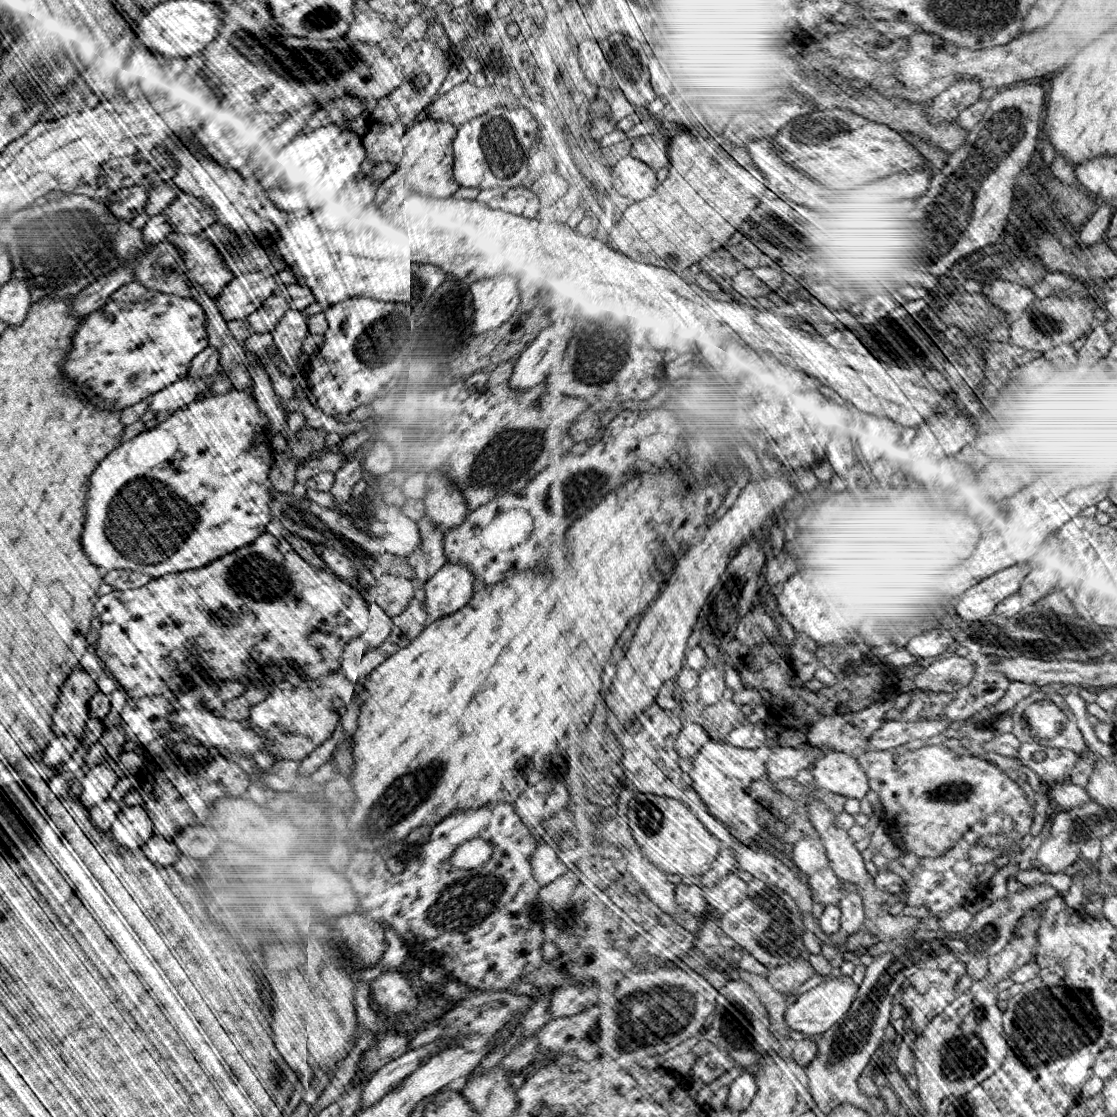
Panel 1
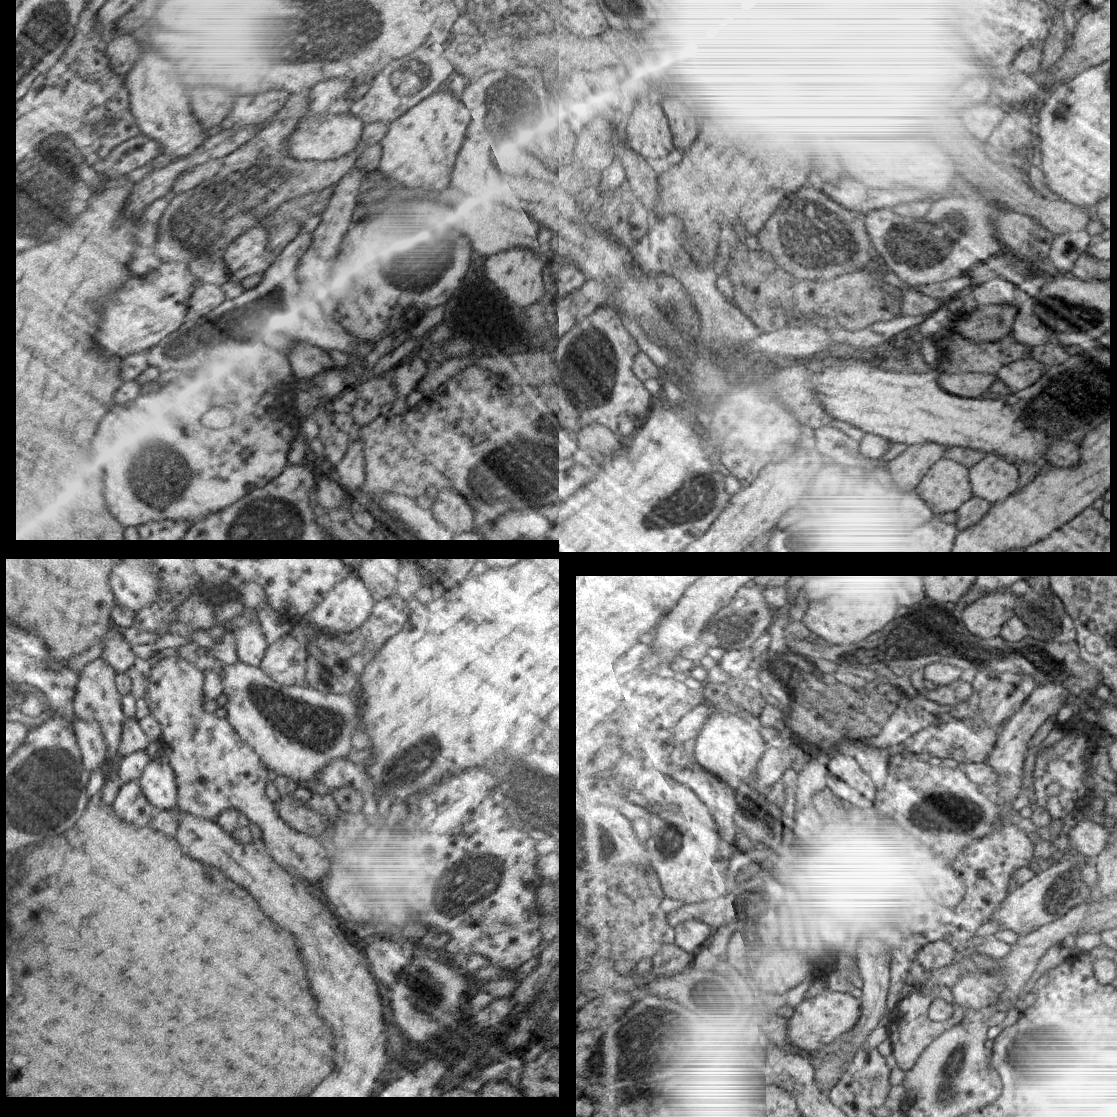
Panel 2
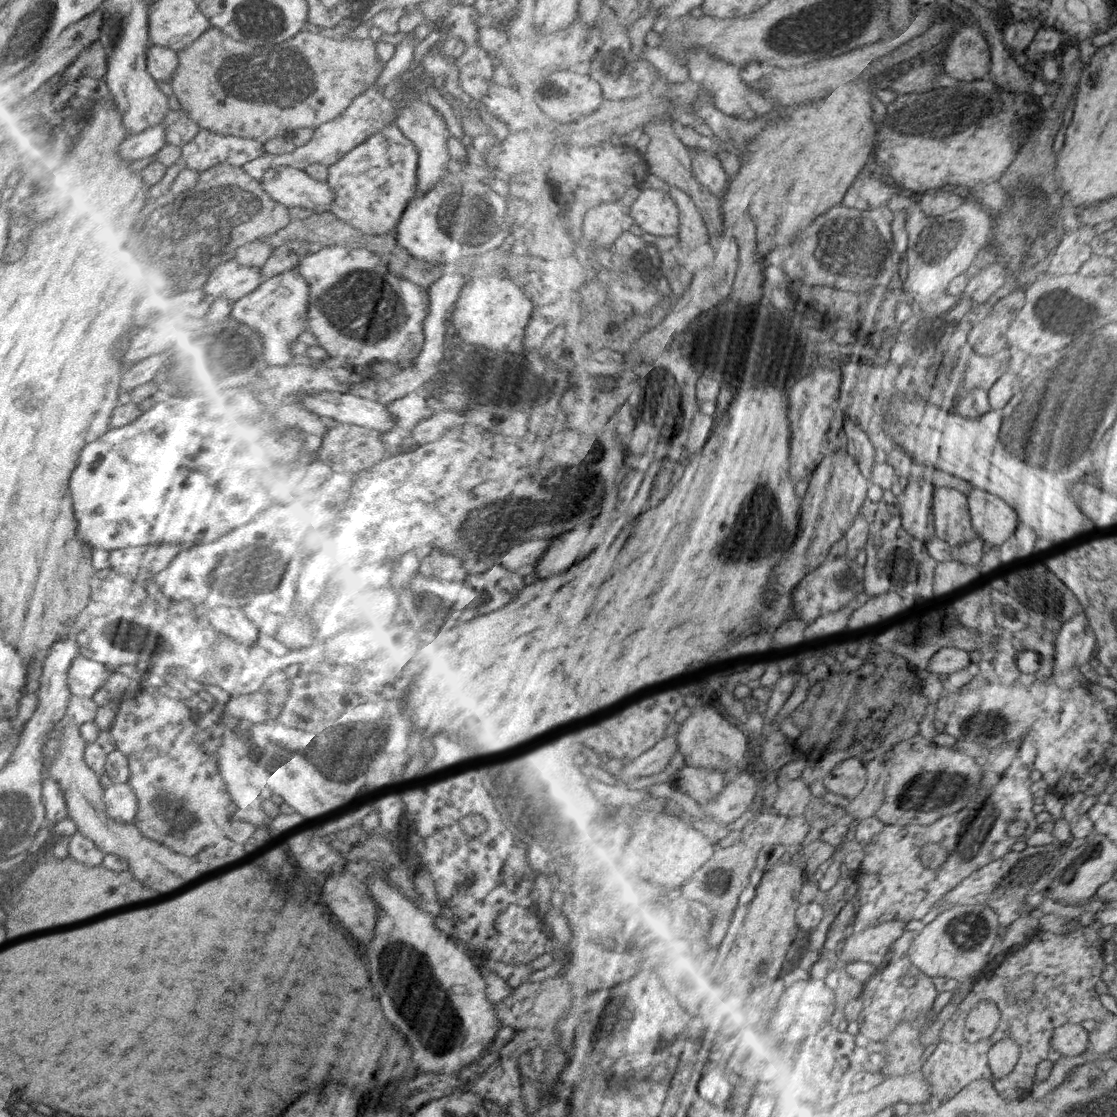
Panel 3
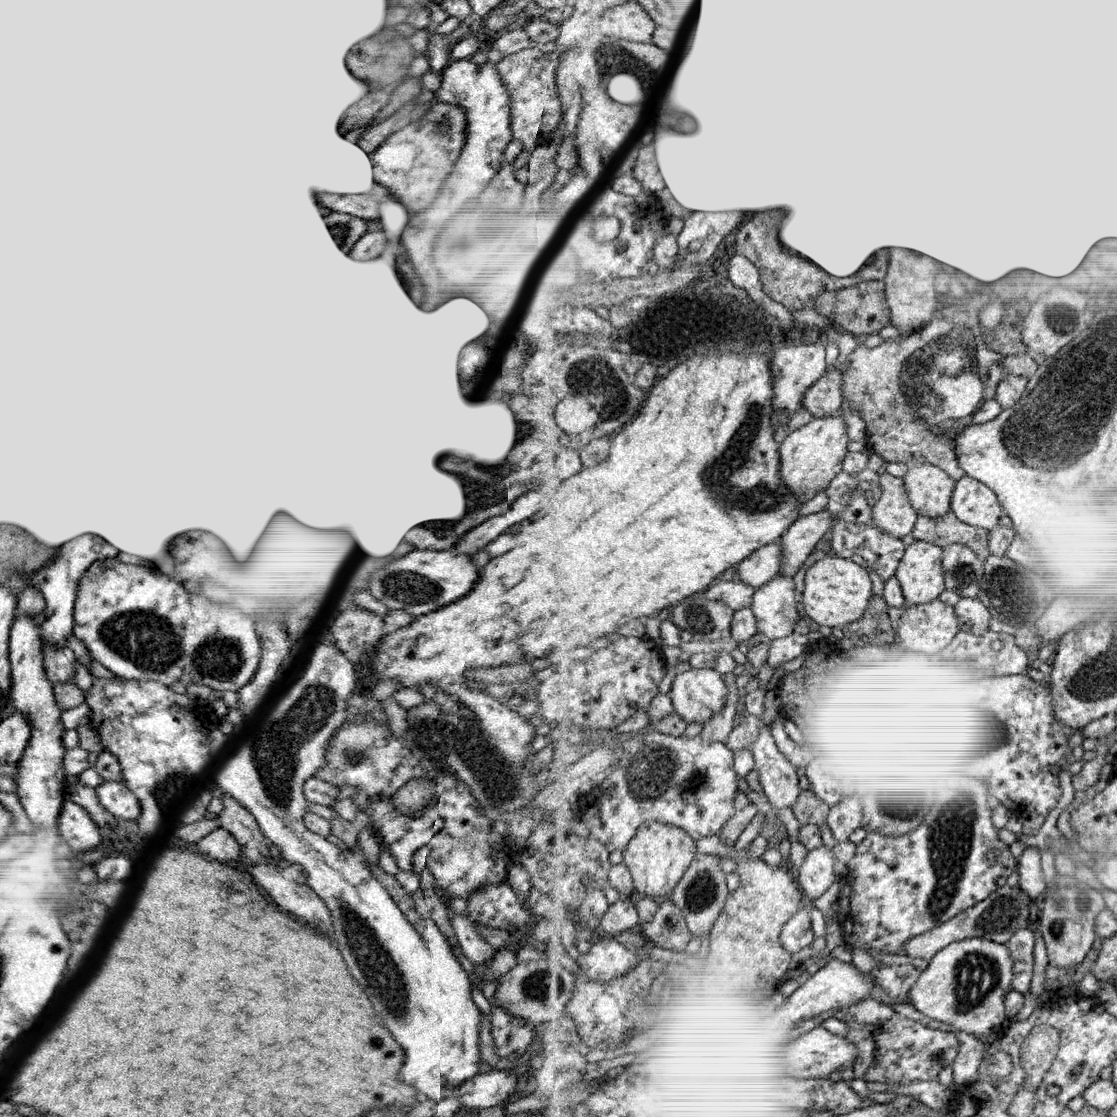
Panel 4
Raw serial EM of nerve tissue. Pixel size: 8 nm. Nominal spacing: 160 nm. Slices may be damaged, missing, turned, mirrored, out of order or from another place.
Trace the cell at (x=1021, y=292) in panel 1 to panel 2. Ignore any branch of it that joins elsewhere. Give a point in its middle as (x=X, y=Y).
(x=997, y=292)

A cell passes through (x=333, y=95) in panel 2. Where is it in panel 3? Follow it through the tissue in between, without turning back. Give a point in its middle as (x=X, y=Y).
(x=207, y=150)

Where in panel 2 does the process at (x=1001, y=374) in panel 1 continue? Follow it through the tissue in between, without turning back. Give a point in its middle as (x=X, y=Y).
(x=958, y=356)

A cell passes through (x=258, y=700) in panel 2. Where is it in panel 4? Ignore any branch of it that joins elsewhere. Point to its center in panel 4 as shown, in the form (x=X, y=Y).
(x=252, y=755)

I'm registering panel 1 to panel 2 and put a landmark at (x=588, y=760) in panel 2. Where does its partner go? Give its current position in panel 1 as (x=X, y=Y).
(x=579, y=751)

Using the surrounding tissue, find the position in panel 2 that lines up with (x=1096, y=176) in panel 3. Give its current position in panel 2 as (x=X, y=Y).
(x=1068, y=200)

